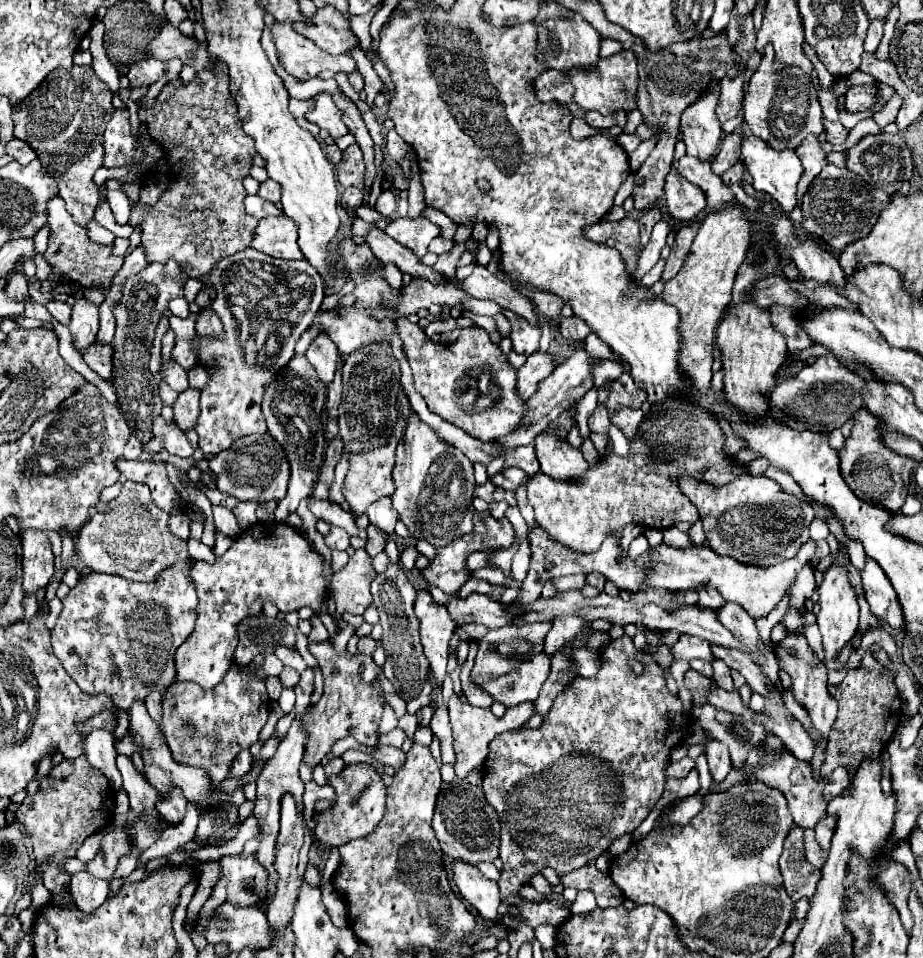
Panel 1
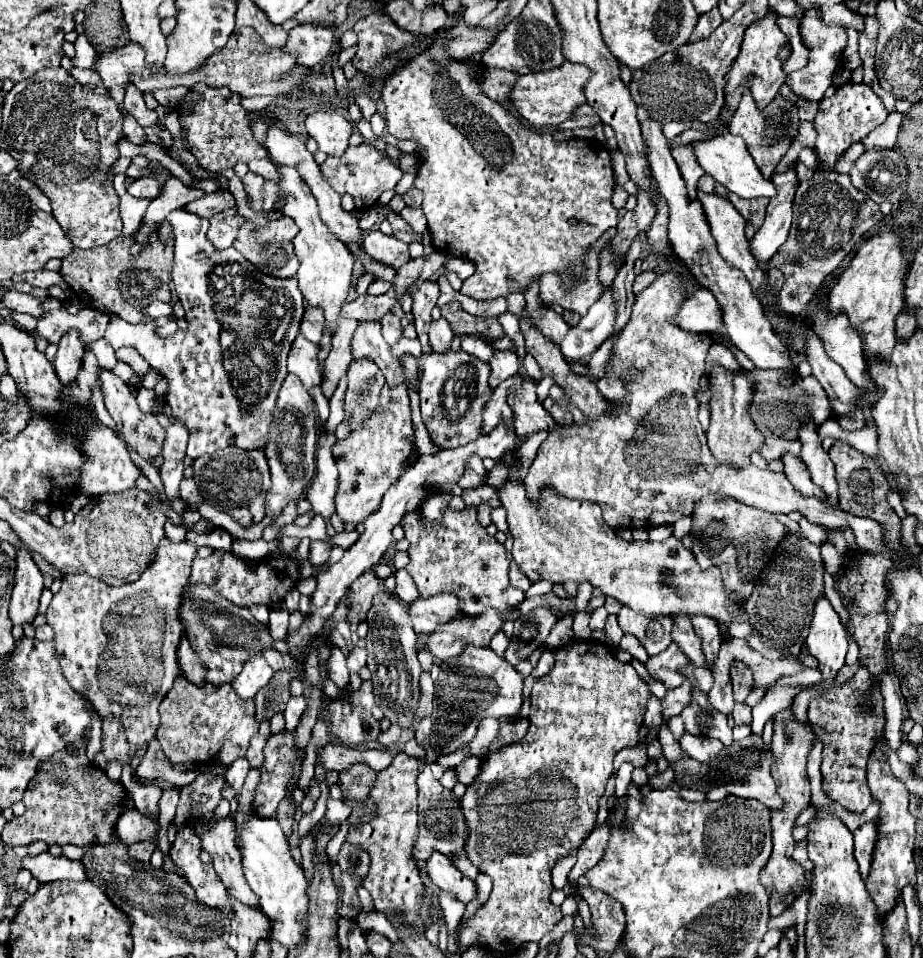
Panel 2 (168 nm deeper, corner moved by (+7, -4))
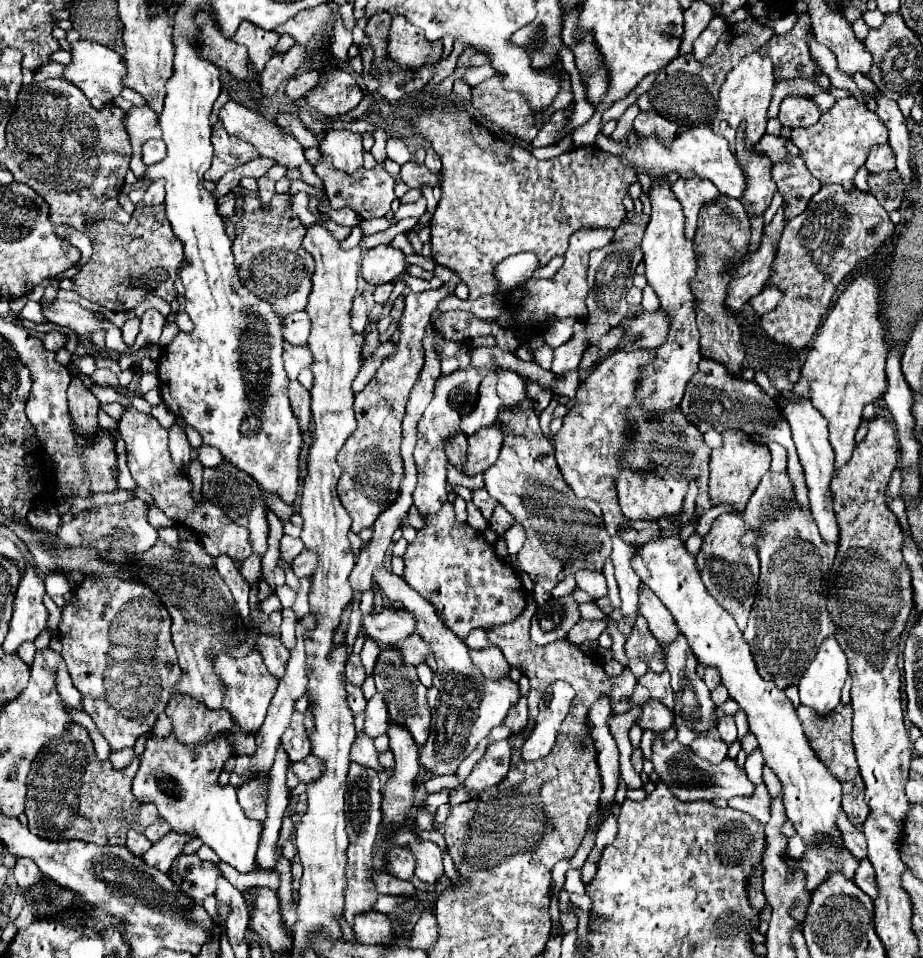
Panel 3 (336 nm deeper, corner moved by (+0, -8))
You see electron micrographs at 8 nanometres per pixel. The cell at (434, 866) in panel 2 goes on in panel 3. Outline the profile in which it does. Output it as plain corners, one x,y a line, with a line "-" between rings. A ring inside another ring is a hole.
398,828
390,836
392,844
408,846
416,856
416,876
426,884
438,884
444,876
444,864
442,864
442,852
440,848
430,840
420,840
412,830

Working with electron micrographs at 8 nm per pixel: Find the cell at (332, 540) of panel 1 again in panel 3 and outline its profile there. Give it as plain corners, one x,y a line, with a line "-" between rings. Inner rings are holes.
302,550
300,556
296,556
294,564
292,564
292,570
298,578
302,576
312,576
312,572
316,570
316,552
308,552
308,550

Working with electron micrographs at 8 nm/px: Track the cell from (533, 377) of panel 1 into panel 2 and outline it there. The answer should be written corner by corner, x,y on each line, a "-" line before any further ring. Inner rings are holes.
515,374
509,380
505,380
505,384
497,386
493,390
489,402
483,408
481,434
493,432
499,424
505,424
505,428
509,428
509,424
511,424
511,412
509,412
509,404
505,404
505,388
509,388
509,384
521,384
521,376

